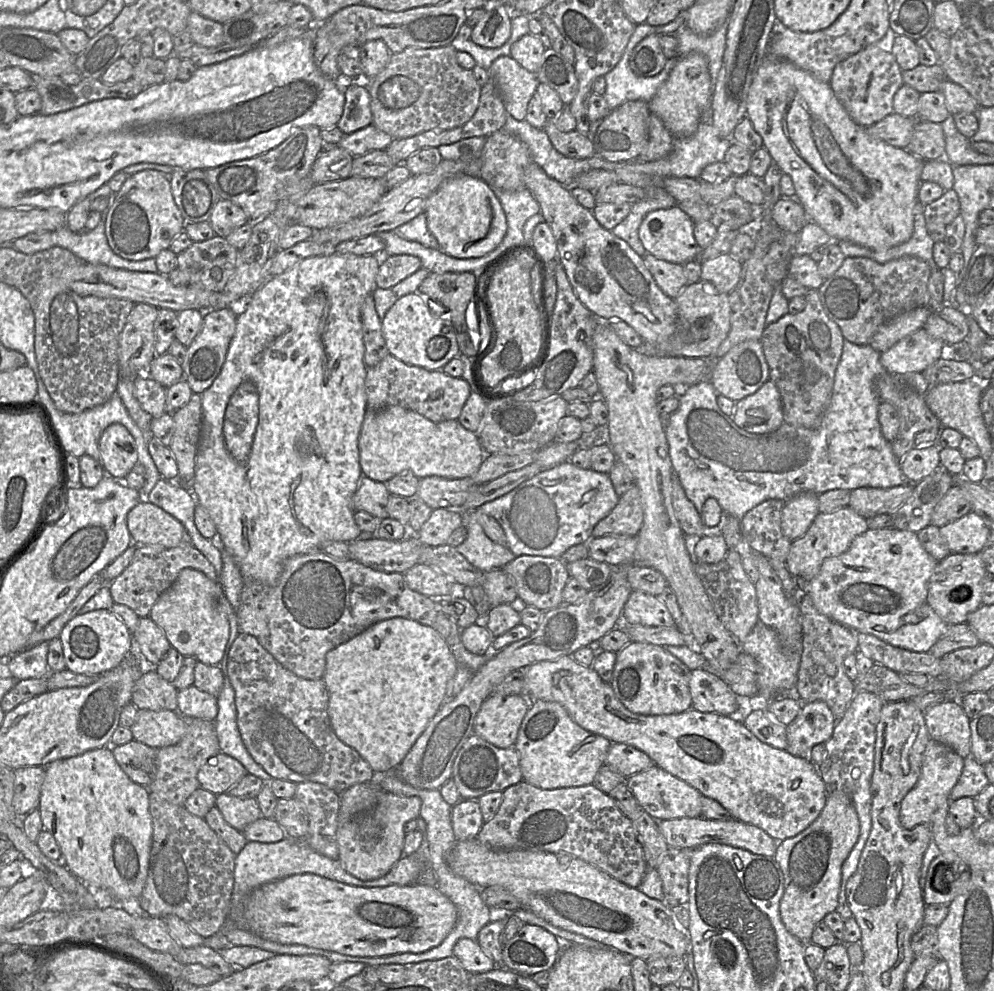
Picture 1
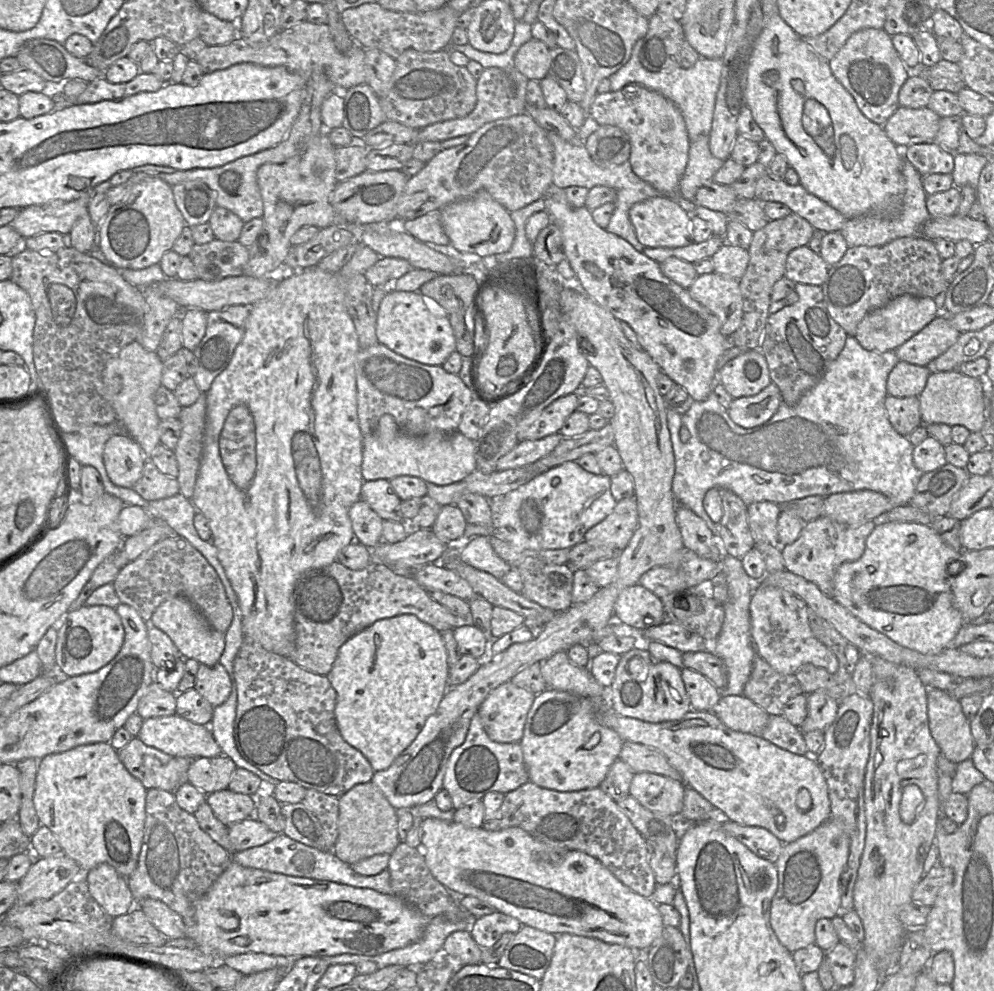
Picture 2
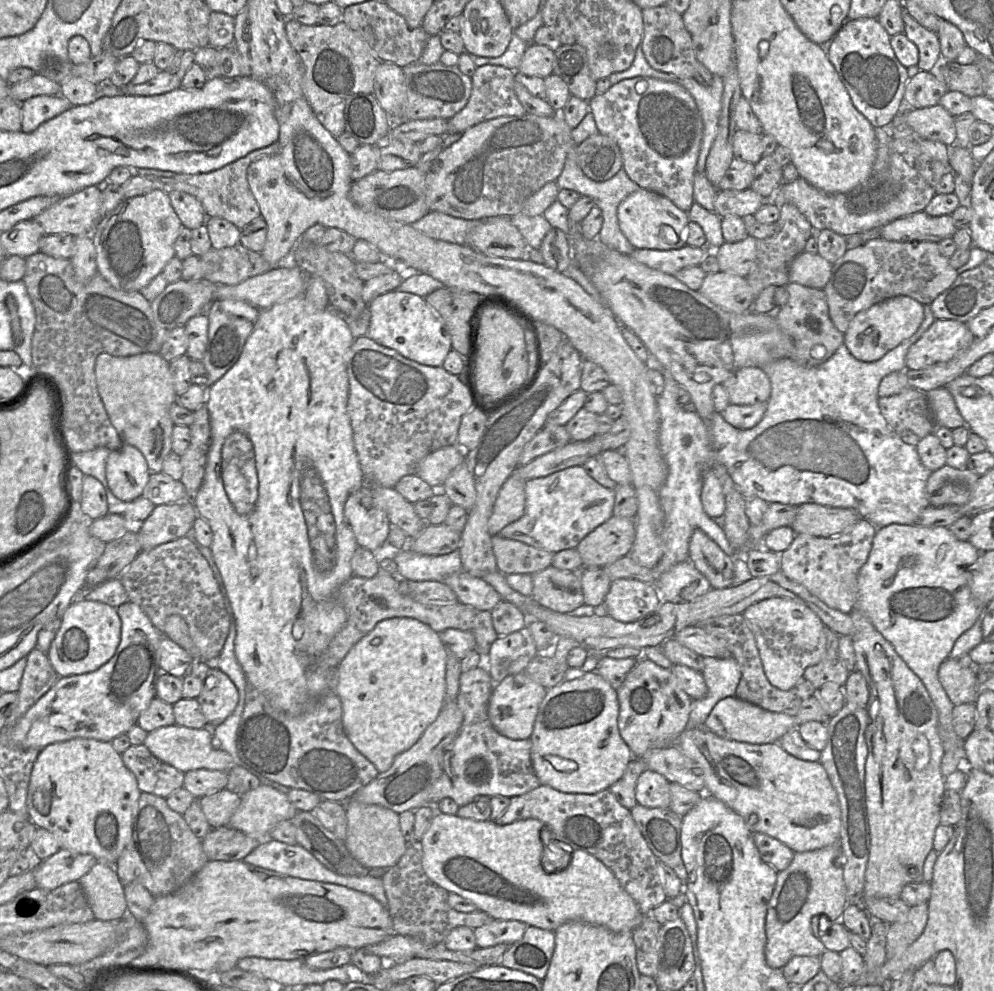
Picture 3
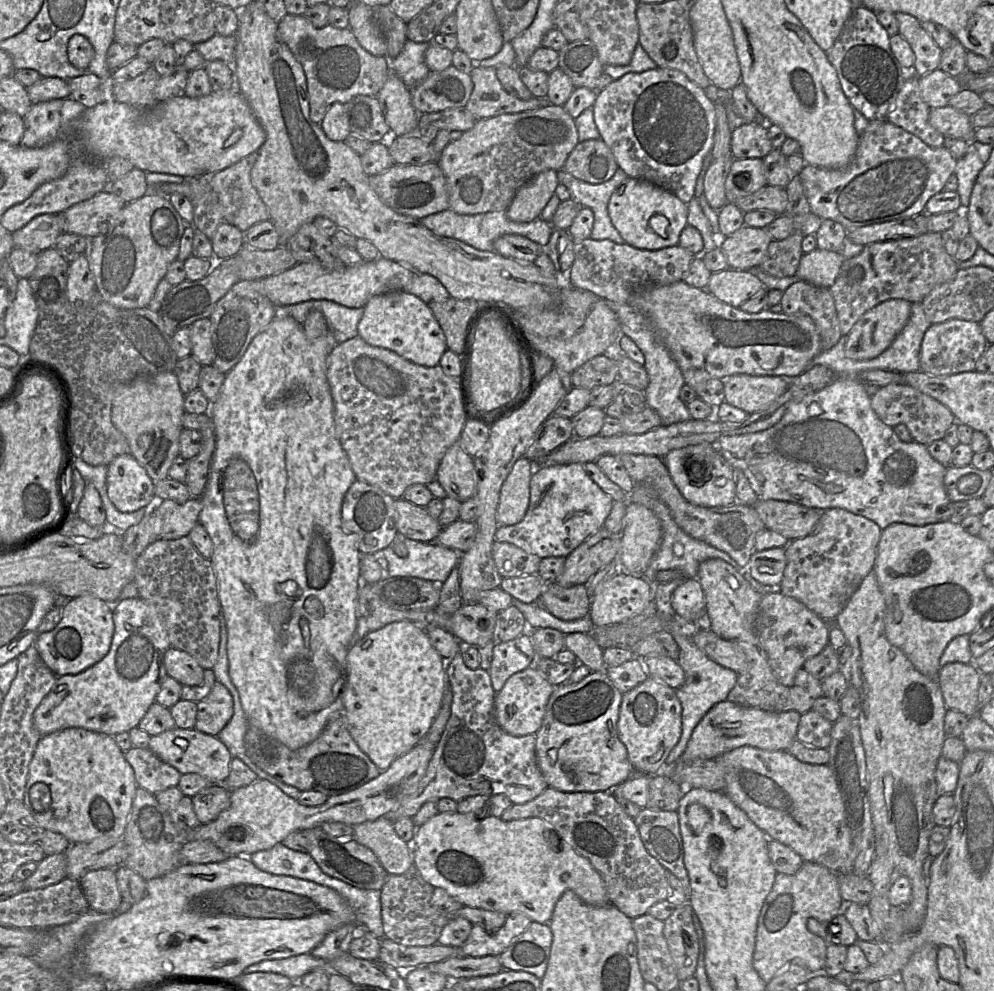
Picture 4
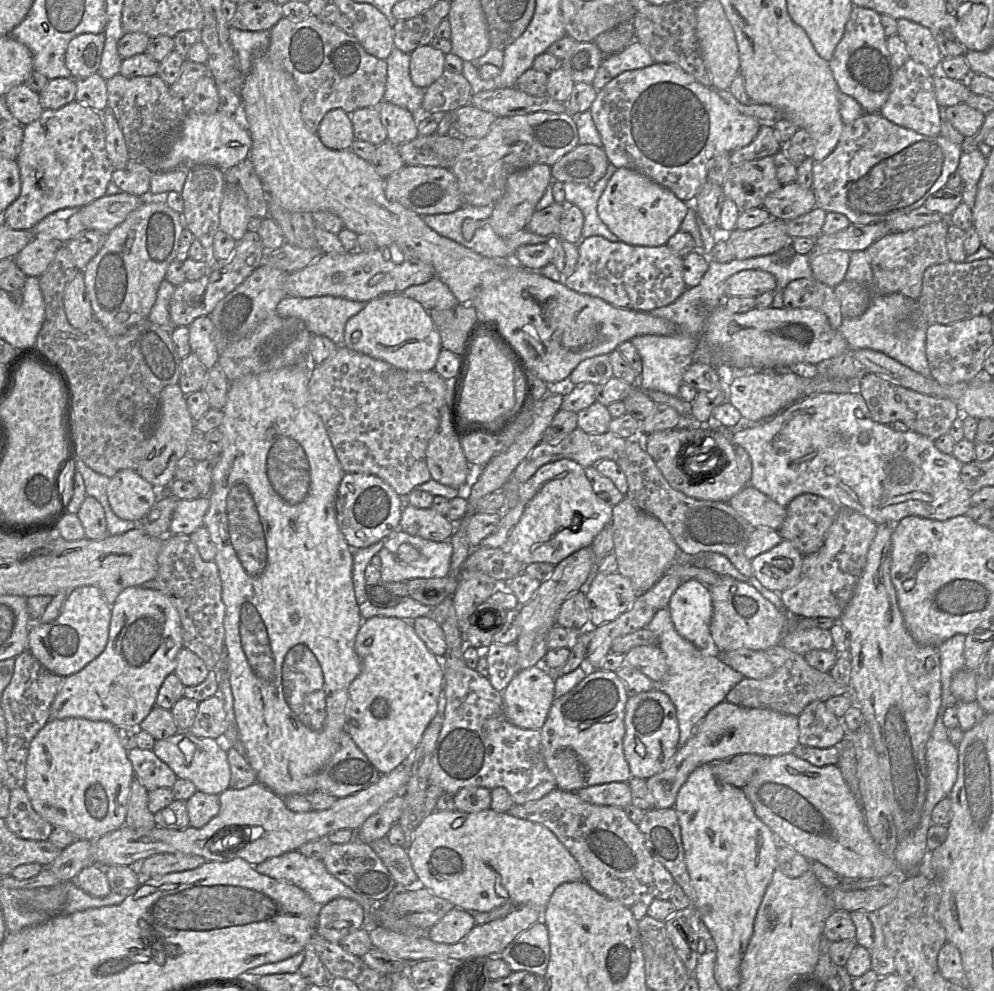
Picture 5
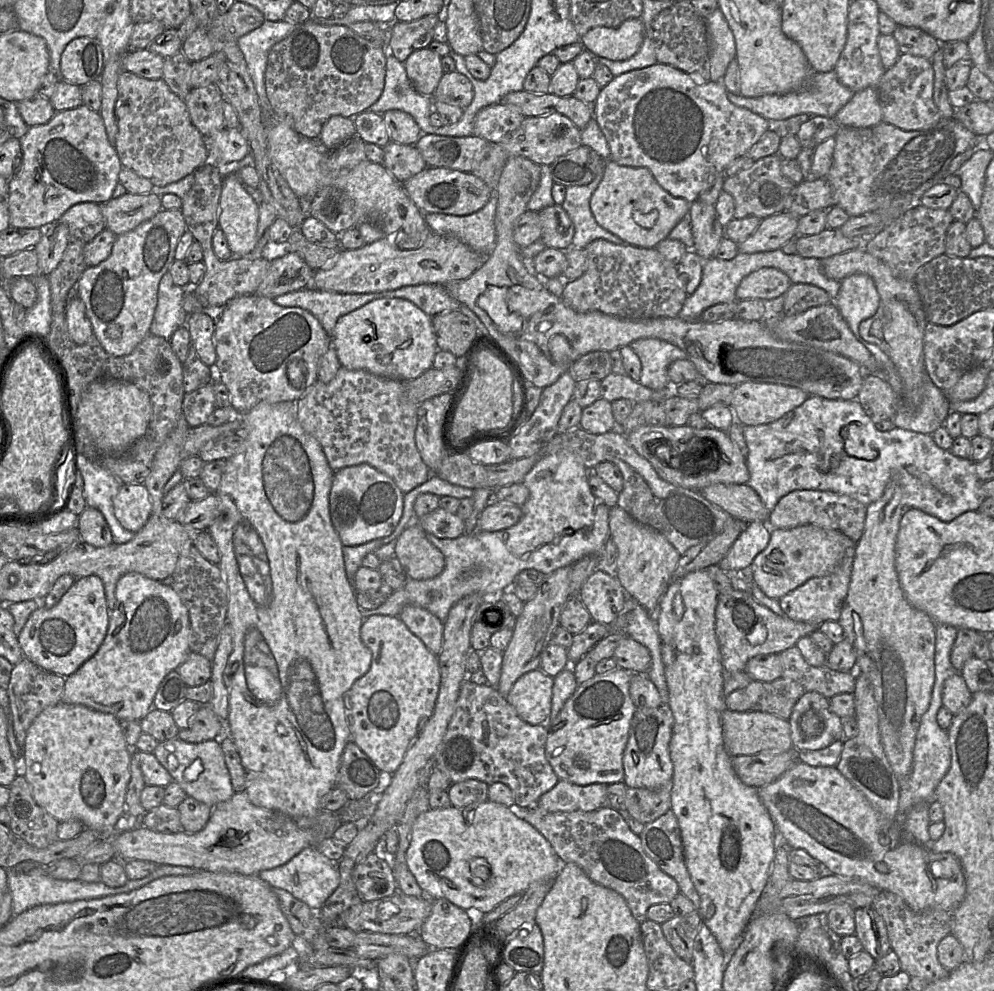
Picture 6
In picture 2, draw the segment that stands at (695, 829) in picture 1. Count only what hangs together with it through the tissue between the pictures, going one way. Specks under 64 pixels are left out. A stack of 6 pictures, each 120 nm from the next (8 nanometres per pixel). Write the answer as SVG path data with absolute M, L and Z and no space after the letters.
M723 820L722 830L749 848L755 855L775 863L784 844L771 832L762 827L743 826L730 820Z

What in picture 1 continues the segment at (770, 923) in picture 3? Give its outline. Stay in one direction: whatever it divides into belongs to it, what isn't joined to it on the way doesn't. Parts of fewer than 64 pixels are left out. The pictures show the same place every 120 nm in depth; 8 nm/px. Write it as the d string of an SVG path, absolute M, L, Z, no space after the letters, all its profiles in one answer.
M831 791L828 792L826 804L823 810L821 811L820 815L817 817L817 819L804 831L802 831L801 833L799 833L794 837L783 840L777 847L774 859L778 863L784 879L784 893L780 900L780 905L779 905L780 917L787 931L792 935L794 935L796 938L798 938L800 941L804 943L811 943L810 939L816 925L819 922L821 922L827 914L834 912L836 910L838 906L838 895L841 884L842 865L846 860L846 858L848 857L849 853L851 852L852 848L856 844L859 838L859 834L860 834L859 818L849 797L842 791Z

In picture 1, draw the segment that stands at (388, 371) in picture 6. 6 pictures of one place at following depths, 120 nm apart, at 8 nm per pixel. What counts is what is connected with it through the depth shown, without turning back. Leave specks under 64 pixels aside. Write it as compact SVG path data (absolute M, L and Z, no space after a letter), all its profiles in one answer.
M418 292L396 300L381 320L382 334L389 353L402 362L427 370L442 370L444 365L460 355L456 333L449 319L435 313L439 303Z

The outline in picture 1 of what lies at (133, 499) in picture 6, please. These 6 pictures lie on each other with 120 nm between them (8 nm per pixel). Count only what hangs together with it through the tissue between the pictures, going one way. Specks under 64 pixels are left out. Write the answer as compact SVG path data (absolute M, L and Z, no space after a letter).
M119 423L109 425L98 442L101 465L117 480L124 480L138 463L137 446L127 428Z

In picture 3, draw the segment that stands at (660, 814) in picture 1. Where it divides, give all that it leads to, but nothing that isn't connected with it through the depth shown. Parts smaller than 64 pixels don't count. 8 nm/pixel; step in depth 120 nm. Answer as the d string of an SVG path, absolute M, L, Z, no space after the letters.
M646 769L637 780L635 798L637 804L646 808L669 809L670 782L661 774Z

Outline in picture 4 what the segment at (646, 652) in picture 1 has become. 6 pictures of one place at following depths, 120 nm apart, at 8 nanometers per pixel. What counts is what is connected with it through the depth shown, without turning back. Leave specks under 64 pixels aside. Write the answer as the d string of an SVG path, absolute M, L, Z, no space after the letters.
M648 677L622 696L617 724L619 740L625 745L629 760L638 774L656 775L664 771L666 760L682 732L682 707L676 690Z

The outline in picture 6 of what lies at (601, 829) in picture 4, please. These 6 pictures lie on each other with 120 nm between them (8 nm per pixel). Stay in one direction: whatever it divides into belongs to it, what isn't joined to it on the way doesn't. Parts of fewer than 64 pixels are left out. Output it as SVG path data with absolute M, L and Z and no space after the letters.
M509 806L522 819L530 823L550 843L558 857L565 863L574 863L595 883L619 893L626 901L633 917L642 923L647 919L647 910L655 904L669 904L680 893L677 882L647 856L642 847L641 839L634 834L623 816L617 810L606 807L598 810L583 812L551 813L538 808Z

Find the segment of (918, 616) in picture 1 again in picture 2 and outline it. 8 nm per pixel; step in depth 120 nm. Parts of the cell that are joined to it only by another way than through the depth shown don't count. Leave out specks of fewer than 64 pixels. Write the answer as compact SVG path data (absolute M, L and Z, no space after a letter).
M878 521L866 539L863 555L838 567L832 598L897 644L922 654L938 654L951 646L966 622L954 606L947 573L949 563L963 561L963 551L944 543L931 525Z

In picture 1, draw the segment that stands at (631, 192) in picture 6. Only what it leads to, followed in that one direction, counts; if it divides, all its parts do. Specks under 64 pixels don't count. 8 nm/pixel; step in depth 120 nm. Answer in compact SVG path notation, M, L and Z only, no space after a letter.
M674 206L648 213L639 227L638 235L649 254L660 260L684 265L691 260L696 260L701 251L694 238L694 224L685 212Z

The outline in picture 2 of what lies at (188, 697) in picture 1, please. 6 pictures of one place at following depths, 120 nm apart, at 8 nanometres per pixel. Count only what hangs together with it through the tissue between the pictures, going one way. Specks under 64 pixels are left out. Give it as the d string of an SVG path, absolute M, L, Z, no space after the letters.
M195 688L176 694L176 714L192 723L209 726L214 707Z

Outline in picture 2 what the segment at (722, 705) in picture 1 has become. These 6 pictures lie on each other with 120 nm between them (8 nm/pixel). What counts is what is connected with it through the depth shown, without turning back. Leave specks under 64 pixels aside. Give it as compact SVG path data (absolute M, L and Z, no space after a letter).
M688 668L681 669L681 677L691 702L691 711L713 712L721 693L702 674Z

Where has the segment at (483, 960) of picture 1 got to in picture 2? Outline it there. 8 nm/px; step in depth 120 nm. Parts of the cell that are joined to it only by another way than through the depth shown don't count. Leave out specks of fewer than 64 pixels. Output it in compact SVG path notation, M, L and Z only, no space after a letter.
M469 930L456 931L444 942L442 955L448 955L458 966L481 963L482 948L474 941Z

